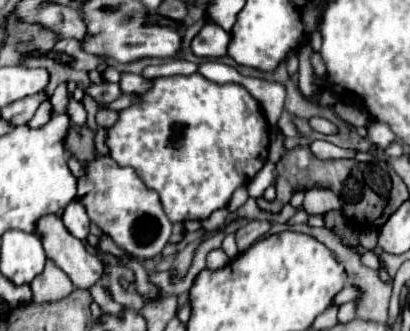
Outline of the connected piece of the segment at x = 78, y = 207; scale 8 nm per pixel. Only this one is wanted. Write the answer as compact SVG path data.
M76 200L70 202L66 208L64 208L64 214L62 214L62 222L66 226L66 230L80 238L80 240L86 240L88 236L88 226L90 226L90 218L86 216L86 210L82 208L82 204L78 204Z

